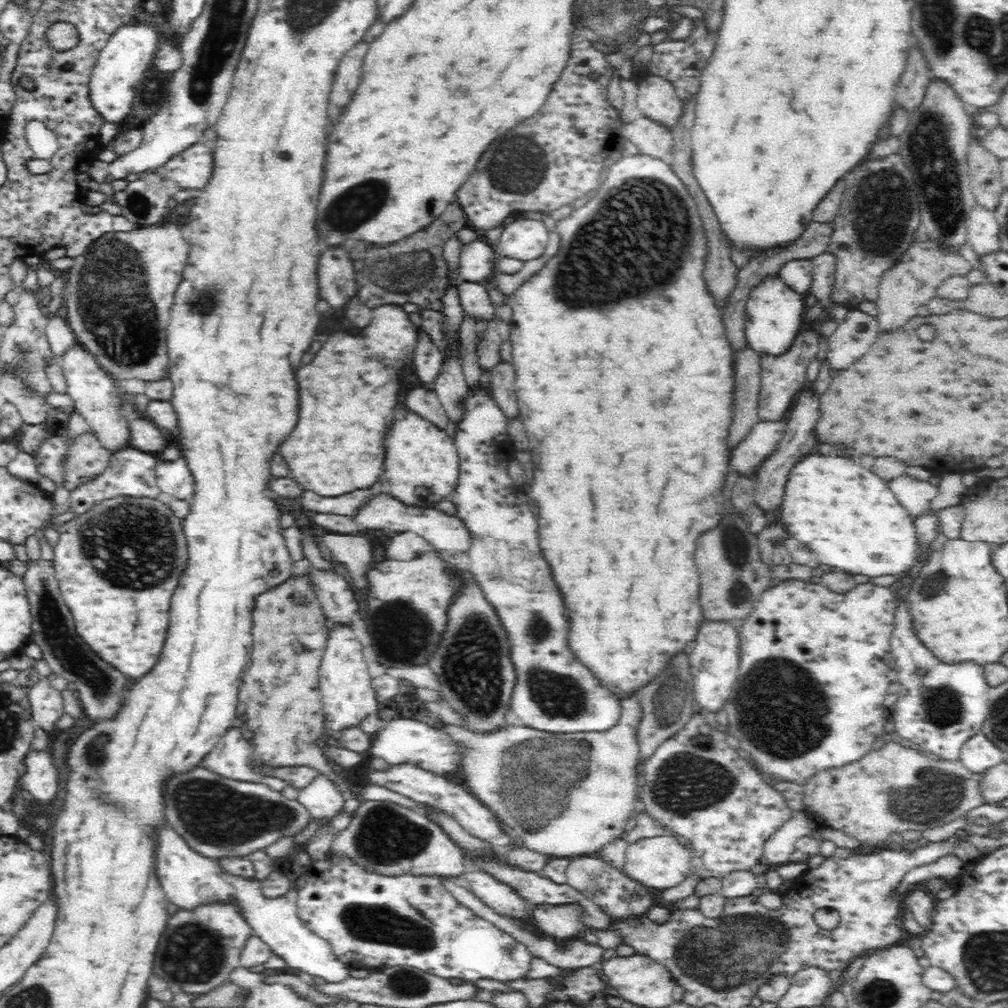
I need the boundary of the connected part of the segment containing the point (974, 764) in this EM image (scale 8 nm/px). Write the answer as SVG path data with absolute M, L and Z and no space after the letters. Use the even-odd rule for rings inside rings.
M984 733L969 738L960 750L959 761L974 774L983 775L989 768L1005 760L1001 751Z

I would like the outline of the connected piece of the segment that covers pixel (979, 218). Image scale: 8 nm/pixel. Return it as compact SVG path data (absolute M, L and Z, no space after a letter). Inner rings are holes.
M977 206L970 213L968 223L968 243L976 252L978 258L988 258L1001 250L1000 228L994 217L994 212Z

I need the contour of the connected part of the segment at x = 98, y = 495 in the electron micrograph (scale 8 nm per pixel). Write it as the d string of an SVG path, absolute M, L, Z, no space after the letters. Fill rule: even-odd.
M126 446L124 449L115 451L108 464L102 472L88 476L82 480L76 488L69 491L70 508L72 514L84 514L106 499L125 496L134 499L152 498L156 499L161 488L156 480L156 465L159 463L154 455L136 449L134 446Z

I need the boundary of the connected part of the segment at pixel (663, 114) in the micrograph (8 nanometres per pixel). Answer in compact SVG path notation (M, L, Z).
M650 73L637 85L637 90L637 106L641 116L658 122L664 118L670 128L677 124L683 112L684 100L678 100L674 85L668 79Z

